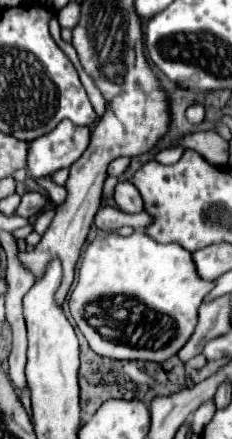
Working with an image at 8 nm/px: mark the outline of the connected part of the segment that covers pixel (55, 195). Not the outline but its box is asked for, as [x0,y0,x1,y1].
[38,178,68,206]

